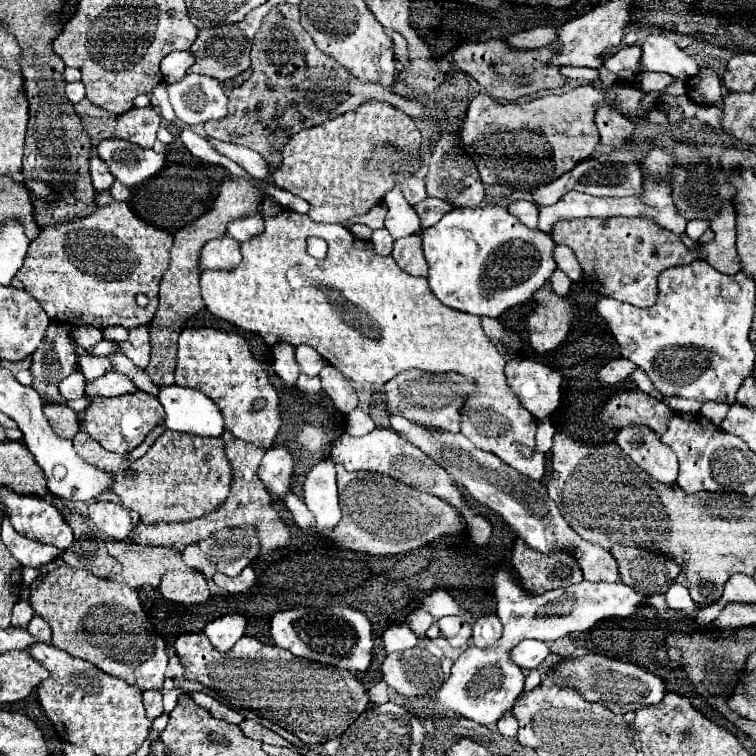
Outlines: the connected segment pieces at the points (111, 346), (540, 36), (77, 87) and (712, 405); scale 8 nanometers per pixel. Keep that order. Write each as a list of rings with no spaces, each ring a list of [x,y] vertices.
[[[100,340],[92,350],[88,350],[88,354],[104,354],[104,356],[108,356],[108,354],[116,354],[116,352],[120,352],[120,346],[118,346],[118,342],[114,342],[114,340]]]
[[[544,26],[544,28],[534,28],[526,32],[518,32],[506,38],[506,44],[514,50],[536,50],[542,46],[548,46],[556,40],[556,28]]]
[[[72,82],[66,86],[66,98],[74,104],[74,102],[80,102],[84,98],[84,84],[82,82]]]
[[[710,400],[710,402],[704,402],[704,404],[702,404],[700,414],[702,414],[708,422],[712,422],[712,424],[720,426],[720,424],[722,424],[722,420],[726,418],[728,410],[730,410],[730,406],[728,406],[728,404],[724,404],[724,402],[712,402],[712,400]]]

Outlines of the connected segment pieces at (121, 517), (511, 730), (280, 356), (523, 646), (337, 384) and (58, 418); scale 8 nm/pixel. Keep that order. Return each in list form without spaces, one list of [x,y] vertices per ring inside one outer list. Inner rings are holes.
[[[98,500],[88,506],[88,518],[96,524],[96,528],[114,540],[126,540],[134,534],[134,526],[130,520],[130,512],[116,502]]]
[[[510,710],[504,712],[504,716],[496,722],[496,726],[498,726],[498,730],[500,730],[502,736],[508,736],[508,738],[514,738],[516,736],[518,722],[516,722],[516,718],[514,718],[514,714]]]
[[[274,344],[274,370],[282,378],[286,386],[296,384],[300,376],[300,368],[294,360],[294,346],[292,344]]]
[[[522,640],[518,646],[510,650],[510,660],[518,664],[522,670],[532,670],[546,660],[552,650],[546,642],[540,640]]]
[[[326,364],[320,372],[320,380],[322,380],[322,388],[324,392],[332,398],[334,406],[348,414],[356,408],[356,390],[352,388],[350,380],[332,364]]]
[[[46,404],[46,406],[44,406],[44,416],[46,416],[50,428],[52,428],[60,438],[72,440],[72,438],[78,434],[78,430],[80,430],[76,412],[74,412],[70,406]]]

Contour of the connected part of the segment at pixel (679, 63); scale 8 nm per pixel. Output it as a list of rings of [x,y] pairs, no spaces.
[[[650,36],[642,44],[642,70],[666,72],[676,80],[688,82],[698,76],[700,66],[664,36]]]

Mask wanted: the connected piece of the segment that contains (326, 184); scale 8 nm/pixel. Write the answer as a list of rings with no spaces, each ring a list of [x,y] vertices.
[[[366,100],[356,110],[294,134],[282,150],[284,162],[276,168],[272,180],[276,186],[304,198],[310,204],[308,214],[312,220],[344,224],[380,204],[382,196],[394,186],[390,172],[364,170],[364,160],[370,156],[372,148],[384,142],[418,152],[420,132],[414,120],[402,110],[390,104],[380,104],[378,100]]]

